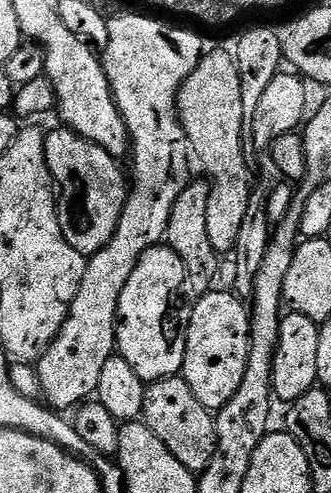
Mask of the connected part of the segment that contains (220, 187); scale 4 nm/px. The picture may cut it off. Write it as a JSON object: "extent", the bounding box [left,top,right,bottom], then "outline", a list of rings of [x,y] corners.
{"extent":[175,52,253,255],"outline":[[[204,52],[199,65],[181,83],[179,94],[175,97],[175,111],[179,114],[179,122],[187,136],[190,152],[199,160],[199,165],[208,173],[211,194],[209,207],[206,209],[206,225],[209,243],[213,243],[213,251],[220,255],[230,254],[237,243],[237,234],[241,232],[241,223],[245,220],[245,207],[249,207],[249,199],[253,188],[253,175],[247,171],[249,164],[244,160],[241,145],[241,79],[238,78],[234,56],[227,53]]]}

